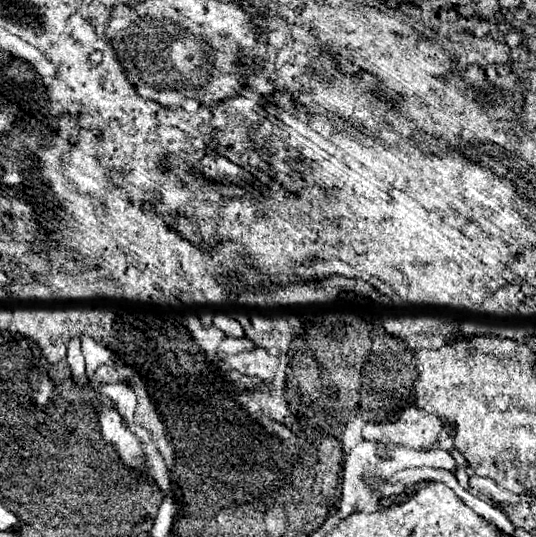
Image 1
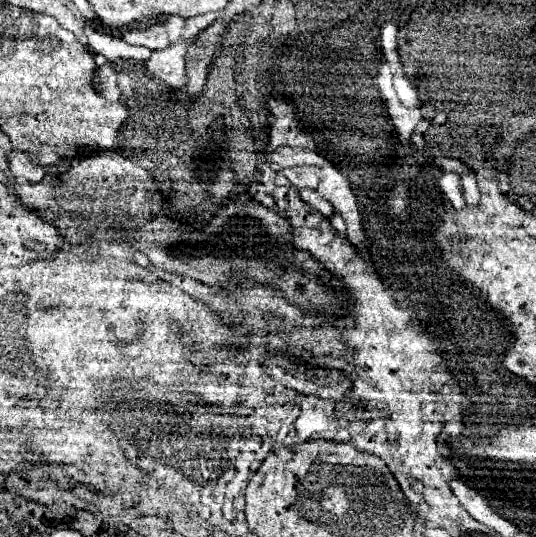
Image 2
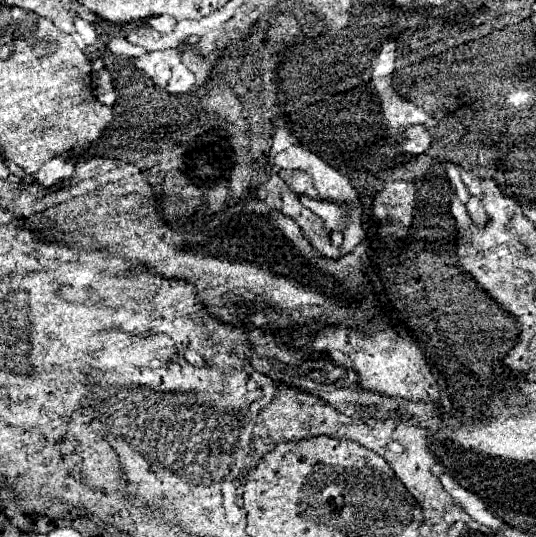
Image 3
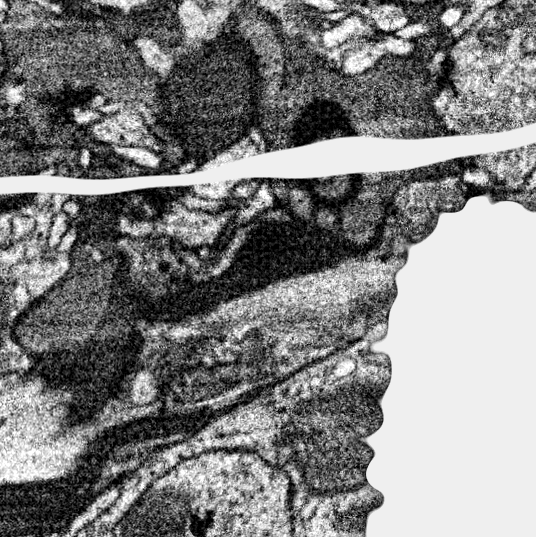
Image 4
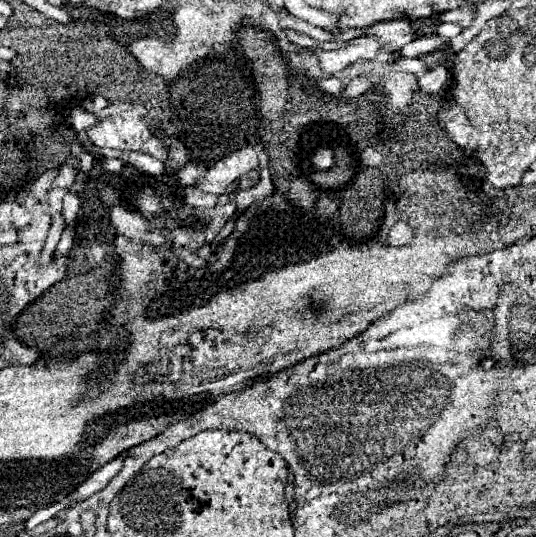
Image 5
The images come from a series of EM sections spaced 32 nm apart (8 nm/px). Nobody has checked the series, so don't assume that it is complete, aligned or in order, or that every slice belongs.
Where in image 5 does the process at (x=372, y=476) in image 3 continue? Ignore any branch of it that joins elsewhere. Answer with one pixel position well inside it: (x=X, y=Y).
(x=214, y=506)

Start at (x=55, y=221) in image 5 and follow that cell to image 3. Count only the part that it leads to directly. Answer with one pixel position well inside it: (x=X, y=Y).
(x=476, y=211)

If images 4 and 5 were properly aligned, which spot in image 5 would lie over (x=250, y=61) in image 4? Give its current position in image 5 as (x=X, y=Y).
(x=251, y=71)

